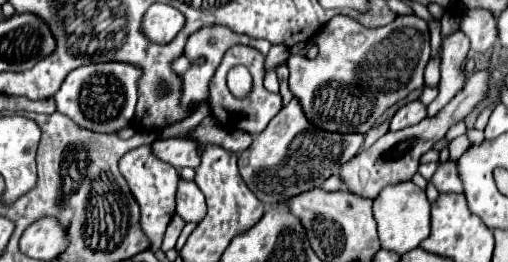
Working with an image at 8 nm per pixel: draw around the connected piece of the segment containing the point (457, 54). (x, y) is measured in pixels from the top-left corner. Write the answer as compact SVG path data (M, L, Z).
M462 29L452 31L442 41L440 53L440 83L438 83L438 97L428 105L428 115L436 115L466 83L464 75L464 61L468 55L468 39Z

